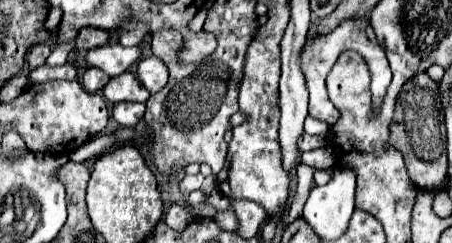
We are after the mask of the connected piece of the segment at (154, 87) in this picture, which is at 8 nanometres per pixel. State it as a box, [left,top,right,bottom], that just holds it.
[137,57,169,93]

